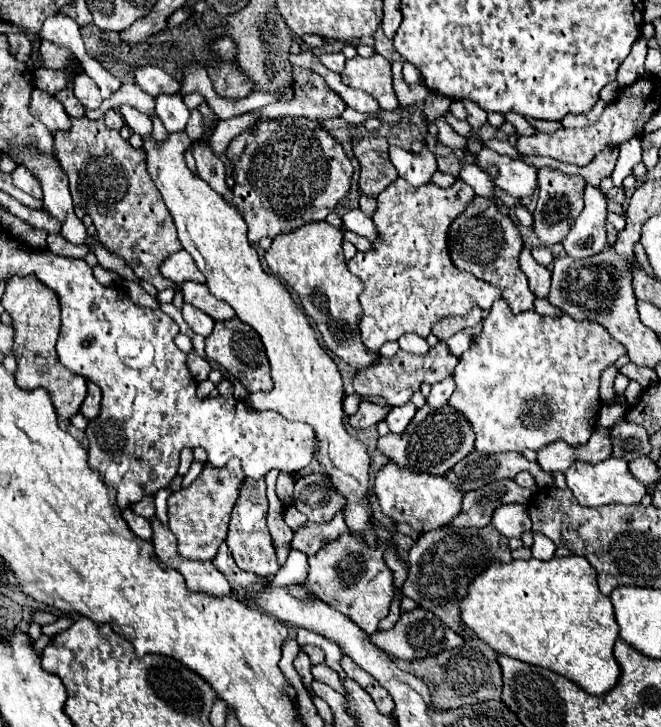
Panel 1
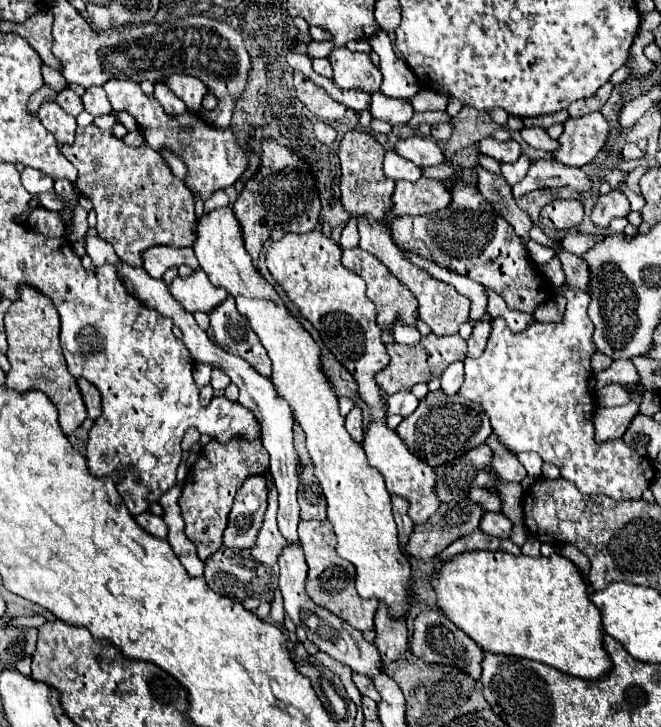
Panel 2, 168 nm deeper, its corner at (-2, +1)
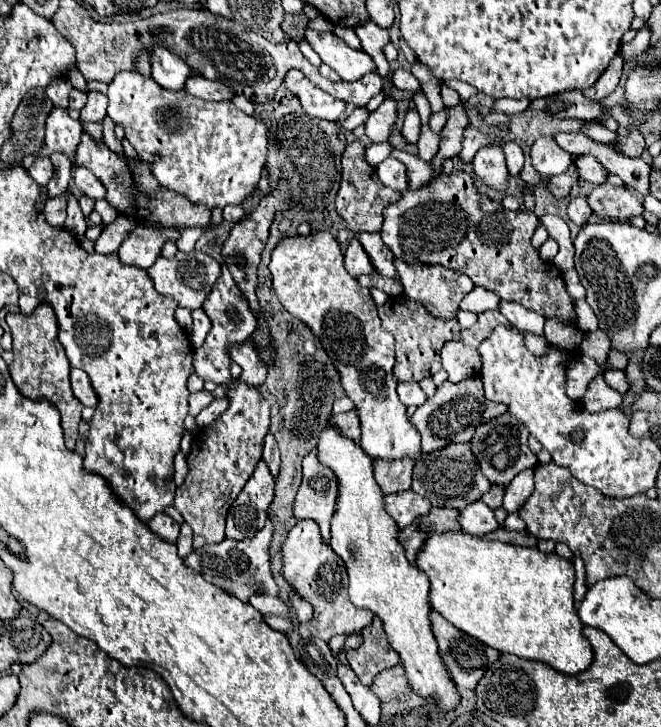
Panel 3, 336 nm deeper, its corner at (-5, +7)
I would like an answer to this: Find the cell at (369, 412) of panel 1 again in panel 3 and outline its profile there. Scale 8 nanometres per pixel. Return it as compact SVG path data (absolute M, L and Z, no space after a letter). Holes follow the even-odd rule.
M351 409L347 413L341 415L333 415L331 417L333 423L341 429L341 433L349 439L353 439L355 443L359 443L359 435L361 435L361 421L357 417L357 409Z

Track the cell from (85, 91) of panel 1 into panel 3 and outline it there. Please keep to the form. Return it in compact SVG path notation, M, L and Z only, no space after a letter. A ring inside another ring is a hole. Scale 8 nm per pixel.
M89 91L89 101L81 109L81 121L103 121L107 115L107 95L101 91Z

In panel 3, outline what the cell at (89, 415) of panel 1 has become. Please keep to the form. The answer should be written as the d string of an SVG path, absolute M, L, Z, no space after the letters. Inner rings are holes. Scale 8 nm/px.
M71 369L71 389L75 393L75 397L85 405L85 407L95 407L99 397L95 395L93 387L91 387L91 381L87 377L85 371L81 369Z

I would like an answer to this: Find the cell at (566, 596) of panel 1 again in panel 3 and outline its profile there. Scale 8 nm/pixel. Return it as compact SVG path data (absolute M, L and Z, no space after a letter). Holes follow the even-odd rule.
M441 533L431 535L417 555L417 567L427 573L431 581L429 601L457 629L473 635L499 653L513 653L523 659L543 661L553 669L575 675L593 663L593 649L589 639L583 637L583 621L577 617L573 583L575 569L569 559L557 553L541 553L535 547L507 545L501 541L483 541L467 533Z

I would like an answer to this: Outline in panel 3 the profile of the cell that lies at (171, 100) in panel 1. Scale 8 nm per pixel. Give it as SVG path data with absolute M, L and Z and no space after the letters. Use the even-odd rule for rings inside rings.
M157 47L151 55L151 71L153 71L153 79L169 91L177 91L183 89L187 77L193 75L191 67L185 65L183 59L179 59L175 53L171 53L169 49Z

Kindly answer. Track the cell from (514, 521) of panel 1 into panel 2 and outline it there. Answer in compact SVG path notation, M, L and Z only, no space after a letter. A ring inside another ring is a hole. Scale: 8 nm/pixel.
M488 511L480 519L480 531L484 531L486 535L492 535L492 537L498 537L498 539L508 539L510 531L512 531L512 523L510 523L510 519L506 519L506 515Z

